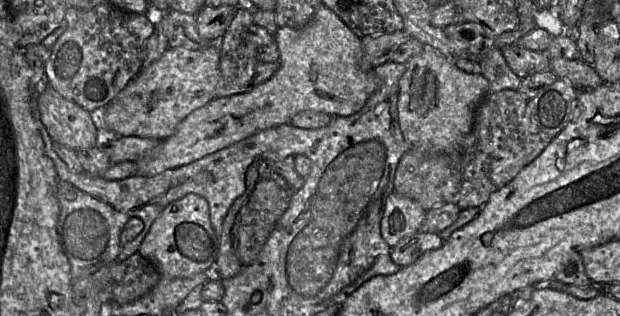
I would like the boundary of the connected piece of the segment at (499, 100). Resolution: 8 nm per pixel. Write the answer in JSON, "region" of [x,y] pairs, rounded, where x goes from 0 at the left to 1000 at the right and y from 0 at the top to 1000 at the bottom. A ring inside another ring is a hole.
{"region":[[[813,282],[787,294],[769,335],[761,405],[740,443],[735,478],[690,491],[661,472],[647,497],[637,544],[635,608],[671,636],[687,671],[721,642],[734,646],[744,665],[777,655],[792,614],[827,570],[894,437],[858,386],[850,361],[850,326],[852,316],[834,285]]]}

